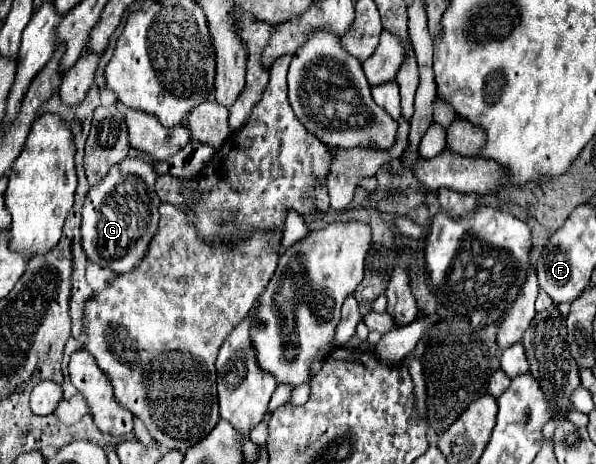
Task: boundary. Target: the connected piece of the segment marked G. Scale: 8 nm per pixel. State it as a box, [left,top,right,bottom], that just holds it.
[81,158,159,274]

